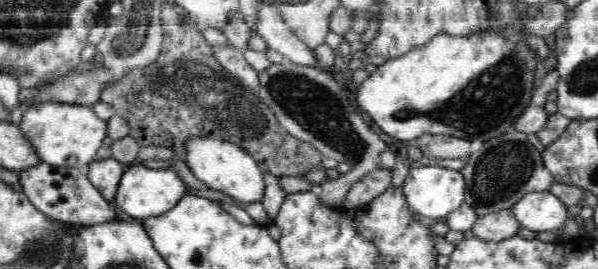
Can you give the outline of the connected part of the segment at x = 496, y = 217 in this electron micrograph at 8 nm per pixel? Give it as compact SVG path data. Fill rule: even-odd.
M503 209L497 213L485 215L485 217L478 217L471 231L482 240L501 241L517 236L520 229L520 223L514 218L512 211Z

